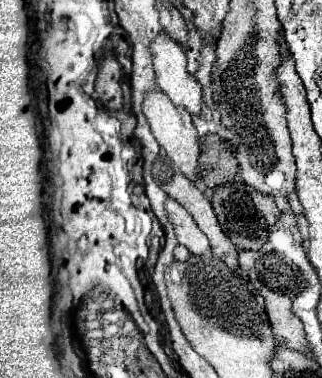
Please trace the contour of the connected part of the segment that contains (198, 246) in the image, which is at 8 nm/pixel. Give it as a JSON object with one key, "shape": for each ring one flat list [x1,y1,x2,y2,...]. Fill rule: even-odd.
{"shape":[[169,198,165,202,165,206,167,206,167,216,169,216,171,224,175,226,175,234,177,234,179,244,183,244,193,256,201,256,201,254,211,252,211,244,209,244,207,236,195,224,193,216,173,198]]}

